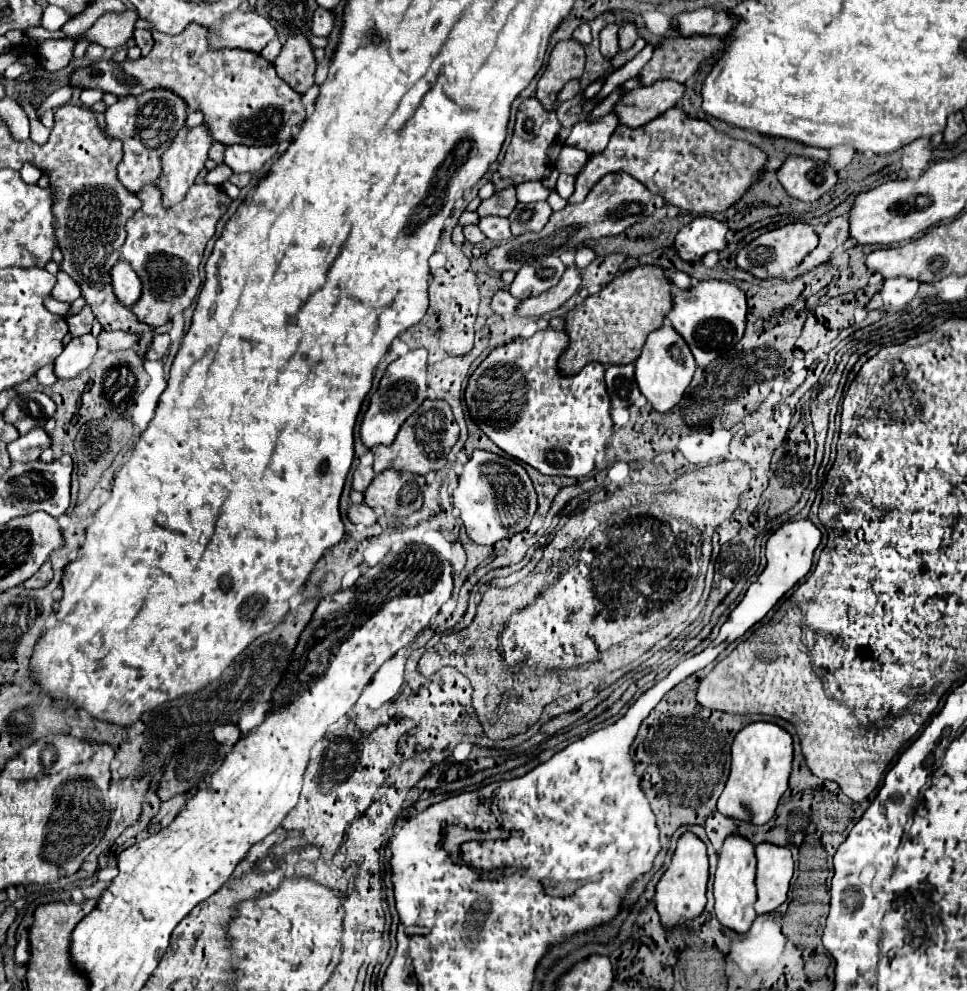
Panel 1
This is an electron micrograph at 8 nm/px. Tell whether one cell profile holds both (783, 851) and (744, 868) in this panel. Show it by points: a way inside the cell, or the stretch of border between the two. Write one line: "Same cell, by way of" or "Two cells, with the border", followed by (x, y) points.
Two cells, with the border (756, 845), (755, 854), (757, 857), (757, 873), (755, 884), (757, 887), (757, 901), (755, 902), (754, 909), (758, 915)

